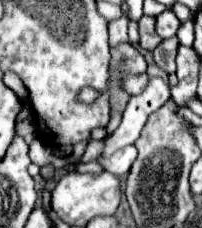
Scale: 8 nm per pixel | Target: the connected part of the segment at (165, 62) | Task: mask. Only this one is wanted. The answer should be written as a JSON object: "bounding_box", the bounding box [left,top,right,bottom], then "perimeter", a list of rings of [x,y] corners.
{"bounding_box":[154,36,178,72],"perimeter":[[[172,36],[168,40],[162,40],[156,50],[154,50],[154,62],[164,70],[164,72],[174,72],[176,70],[176,64],[174,64],[174,58],[176,58],[176,48],[178,48],[178,38]]]}

